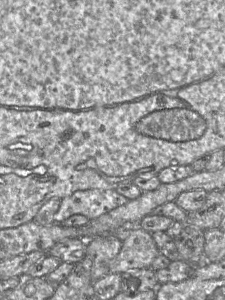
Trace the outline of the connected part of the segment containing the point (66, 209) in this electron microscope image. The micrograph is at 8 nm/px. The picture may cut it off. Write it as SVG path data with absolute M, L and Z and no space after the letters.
M86 189L61 198L58 211L55 214L55 223L61 224L74 214L82 214L90 220L125 204L128 198L116 190Z

